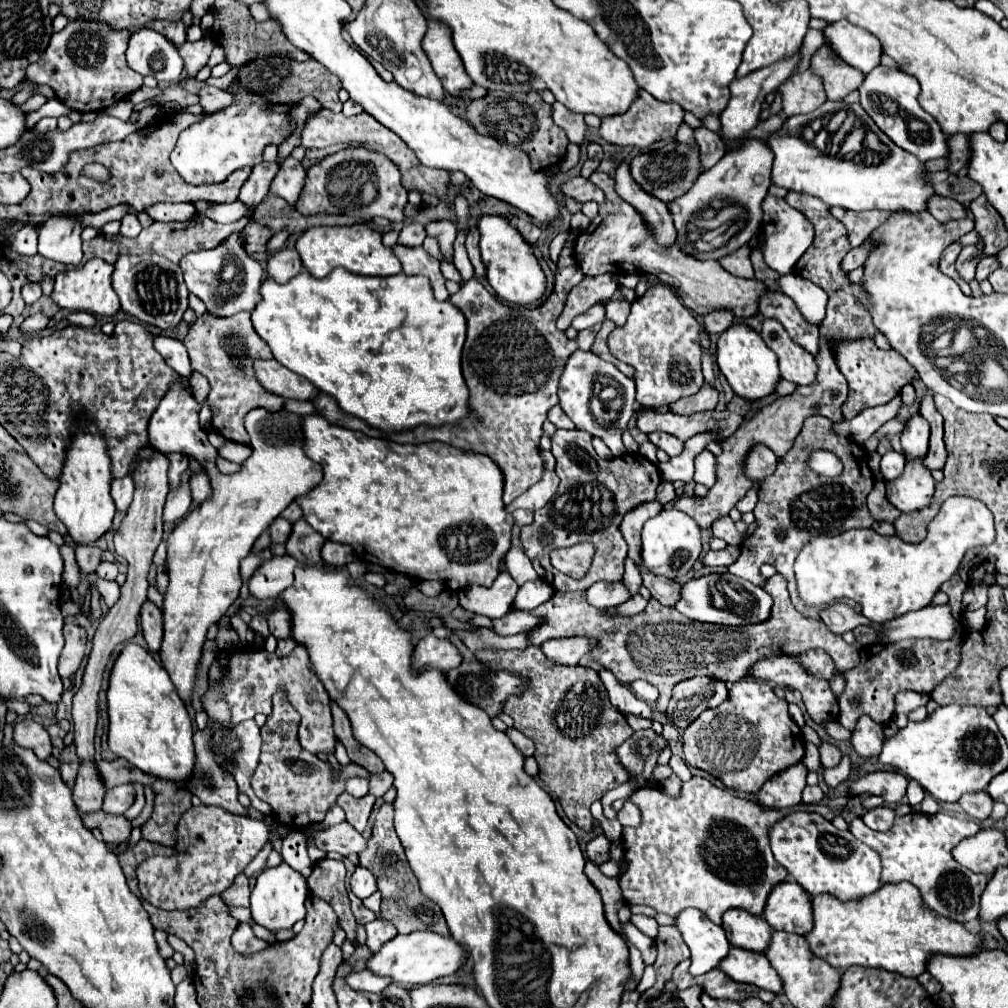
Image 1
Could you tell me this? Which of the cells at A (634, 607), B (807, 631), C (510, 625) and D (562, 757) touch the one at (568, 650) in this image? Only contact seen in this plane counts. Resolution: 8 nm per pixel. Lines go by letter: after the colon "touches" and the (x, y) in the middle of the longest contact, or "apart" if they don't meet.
A: apart
B: touches (573, 636)
C: apart
D: touches (553, 661)

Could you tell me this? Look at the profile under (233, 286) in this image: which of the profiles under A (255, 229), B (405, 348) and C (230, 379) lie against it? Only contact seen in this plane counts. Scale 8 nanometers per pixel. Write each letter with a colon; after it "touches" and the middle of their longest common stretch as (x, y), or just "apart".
A: touches (244, 245)
B: touches (258, 297)
C: touches (227, 316)

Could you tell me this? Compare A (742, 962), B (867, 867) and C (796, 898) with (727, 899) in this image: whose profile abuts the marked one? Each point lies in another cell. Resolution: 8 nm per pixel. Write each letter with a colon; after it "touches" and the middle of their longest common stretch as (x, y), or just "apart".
A: apart
B: touches (771, 849)
C: touches (770, 894)

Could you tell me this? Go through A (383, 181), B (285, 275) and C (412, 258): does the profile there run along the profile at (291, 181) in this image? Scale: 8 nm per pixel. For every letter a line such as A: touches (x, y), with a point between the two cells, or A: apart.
A: touches (302, 190)
B: apart
C: apart

